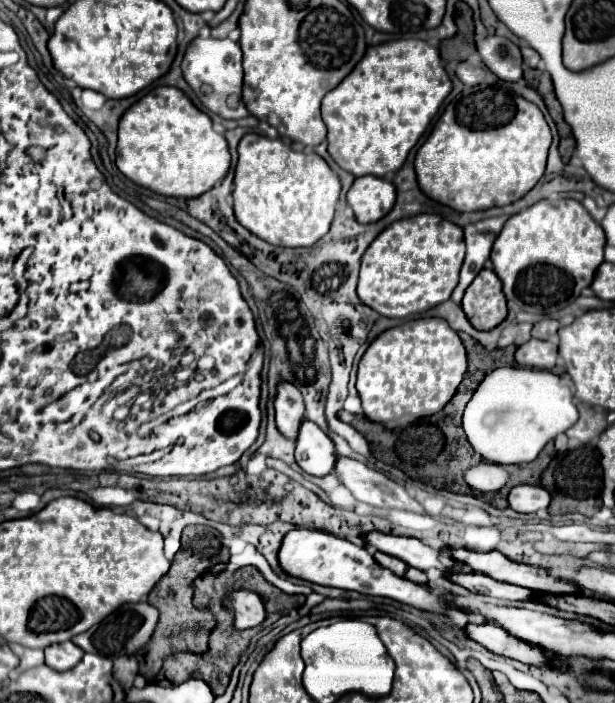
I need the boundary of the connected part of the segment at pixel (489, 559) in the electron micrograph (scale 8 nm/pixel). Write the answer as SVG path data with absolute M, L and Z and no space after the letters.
M448 548L450 556L466 564L472 572L486 574L498 582L516 584L534 592L546 592L546 594L576 594L580 592L574 584L568 580L558 580L554 576L548 576L544 568L518 564L504 554L492 550L492 552L474 552L466 548Z

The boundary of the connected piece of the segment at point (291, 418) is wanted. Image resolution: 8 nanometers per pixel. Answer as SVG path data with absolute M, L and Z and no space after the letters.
M280 380L276 386L274 410L276 410L278 430L286 438L296 440L300 420L304 418L304 402L300 396L300 390L294 384L288 384L288 380Z

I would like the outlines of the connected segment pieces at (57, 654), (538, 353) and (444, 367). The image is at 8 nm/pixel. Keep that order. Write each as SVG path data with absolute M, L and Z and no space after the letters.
M62 642L62 644L52 644L44 650L44 656L46 656L46 664L58 672L64 672L64 670L70 670L74 668L80 658L84 656L84 652L72 644L72 642Z
M528 340L516 350L516 362L528 368L542 368L550 370L556 366L558 360L558 346L544 340Z
M442 318L410 320L382 332L358 364L356 390L372 422L390 422L404 414L416 418L440 412L454 396L466 372L466 350L458 334Z

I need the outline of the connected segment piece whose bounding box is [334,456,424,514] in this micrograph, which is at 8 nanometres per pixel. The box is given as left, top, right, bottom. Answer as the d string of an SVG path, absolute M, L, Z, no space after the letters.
M338 456L336 458L336 476L360 502L378 506L378 508L398 508L424 514L424 508L408 496L404 486L396 484L378 470L368 468L366 464Z

